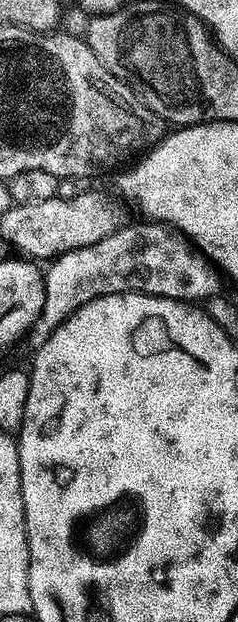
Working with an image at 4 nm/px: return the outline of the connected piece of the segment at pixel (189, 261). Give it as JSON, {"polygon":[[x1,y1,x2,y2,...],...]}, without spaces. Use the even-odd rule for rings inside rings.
{"polygon":[[142,221,120,227,117,233,88,247,66,251,50,260,43,277,45,305,32,325,32,344,44,343,77,308,99,295,140,291,180,301,206,301,220,294,220,272,180,230,158,221]]}

